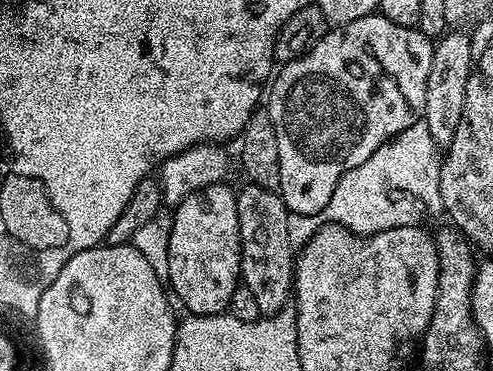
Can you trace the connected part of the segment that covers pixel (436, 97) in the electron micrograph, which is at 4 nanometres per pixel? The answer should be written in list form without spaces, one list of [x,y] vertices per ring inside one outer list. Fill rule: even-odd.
[[[464,30],[449,31],[435,41],[430,62],[430,78],[426,82],[426,106],[422,123],[430,130],[430,138],[434,138],[436,147],[440,150],[448,149],[454,138],[454,130],[458,130],[462,106],[466,106],[466,82],[474,74],[472,40],[460,31]]]

